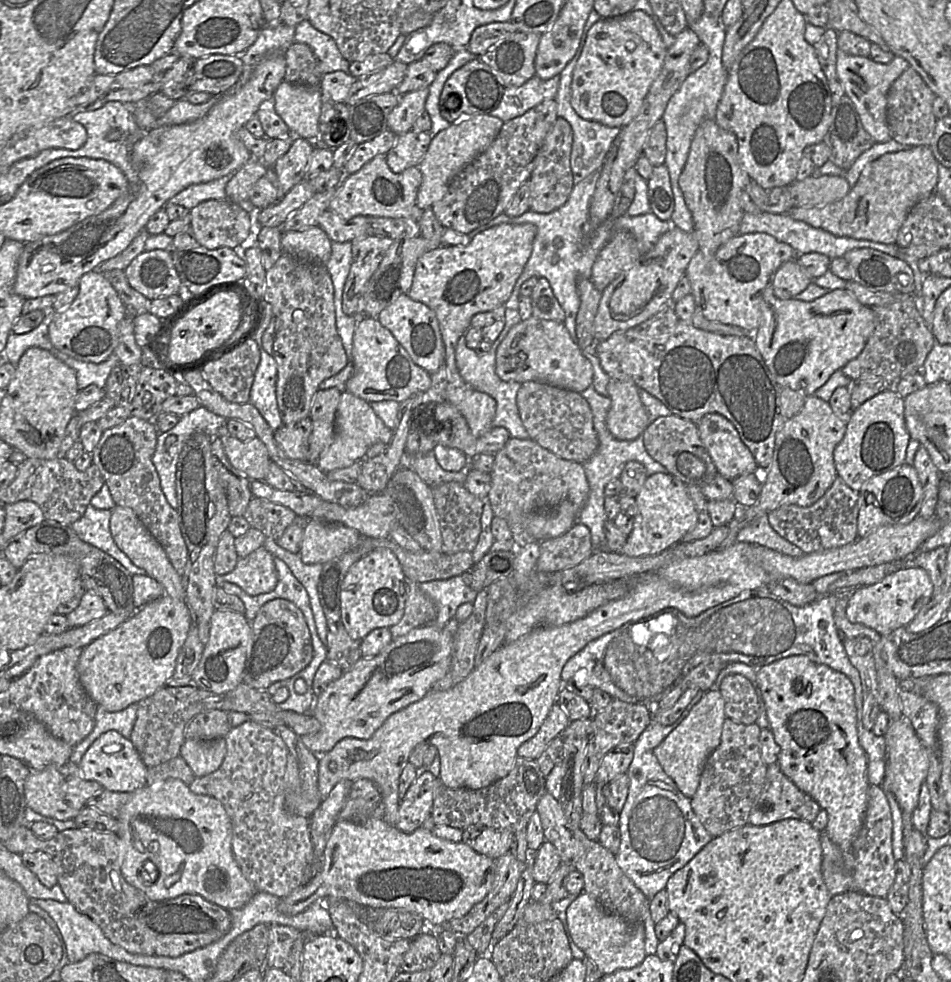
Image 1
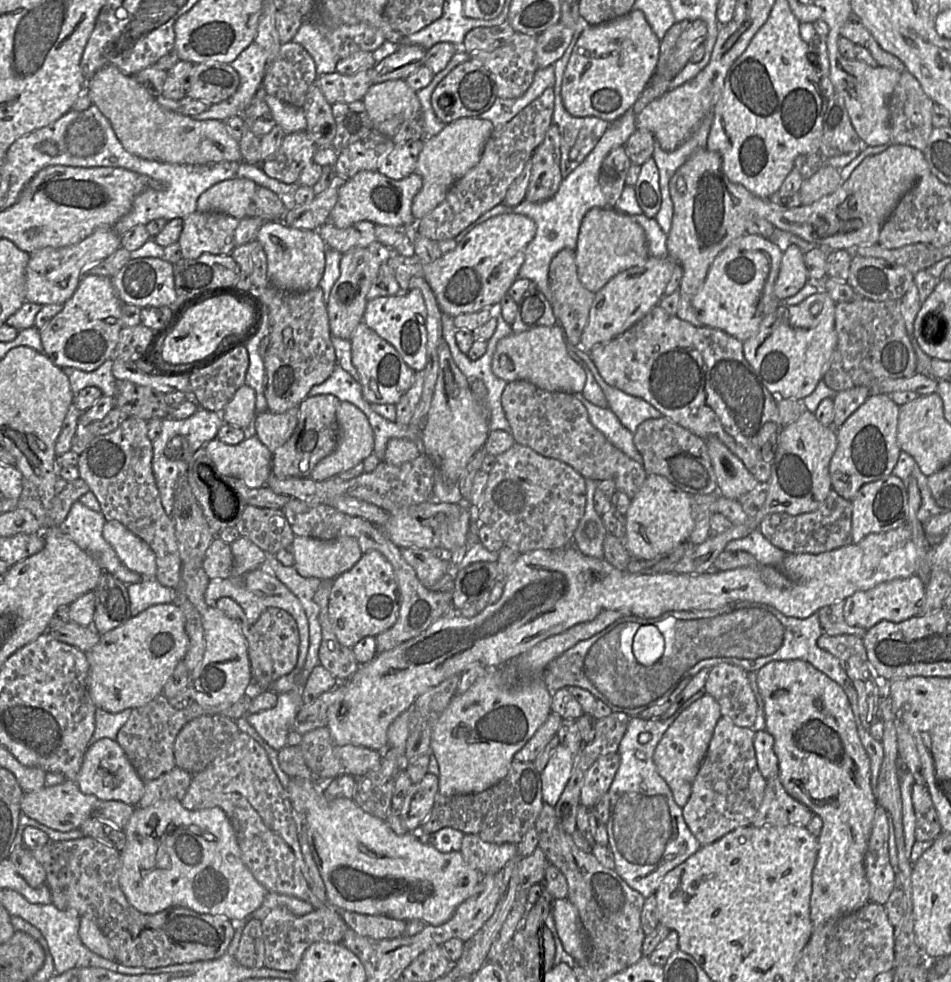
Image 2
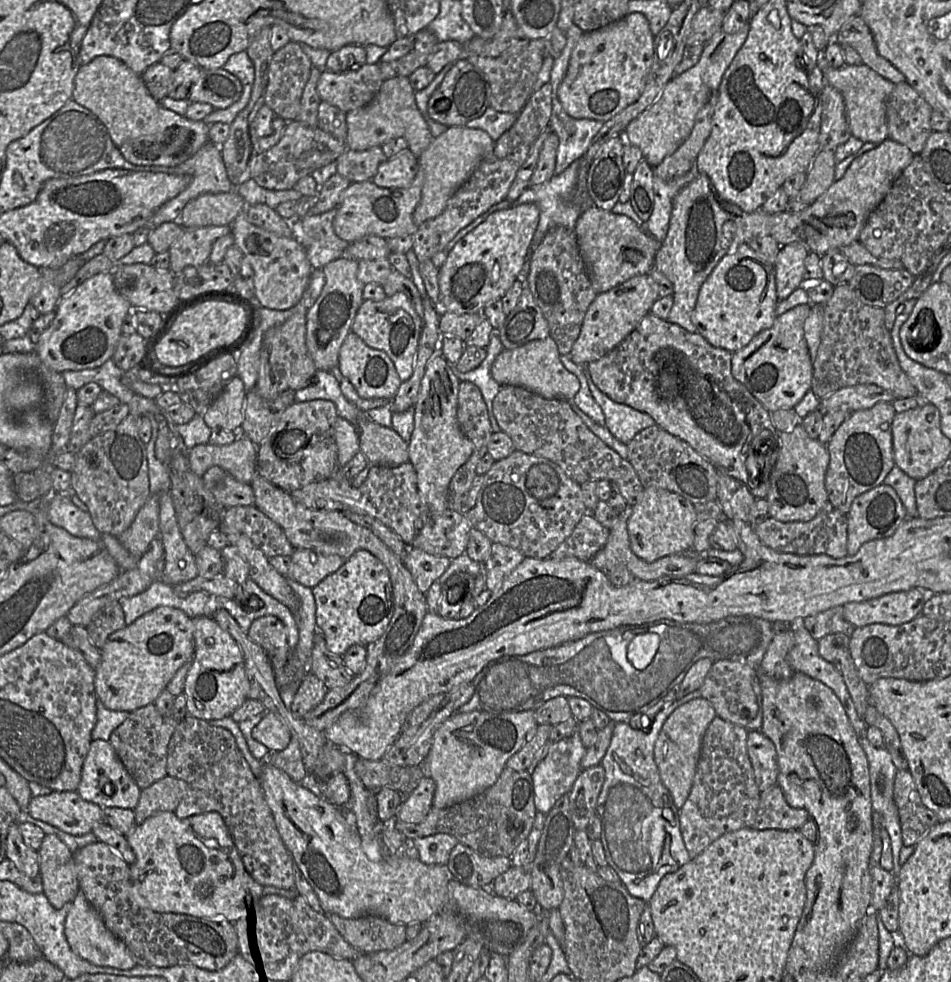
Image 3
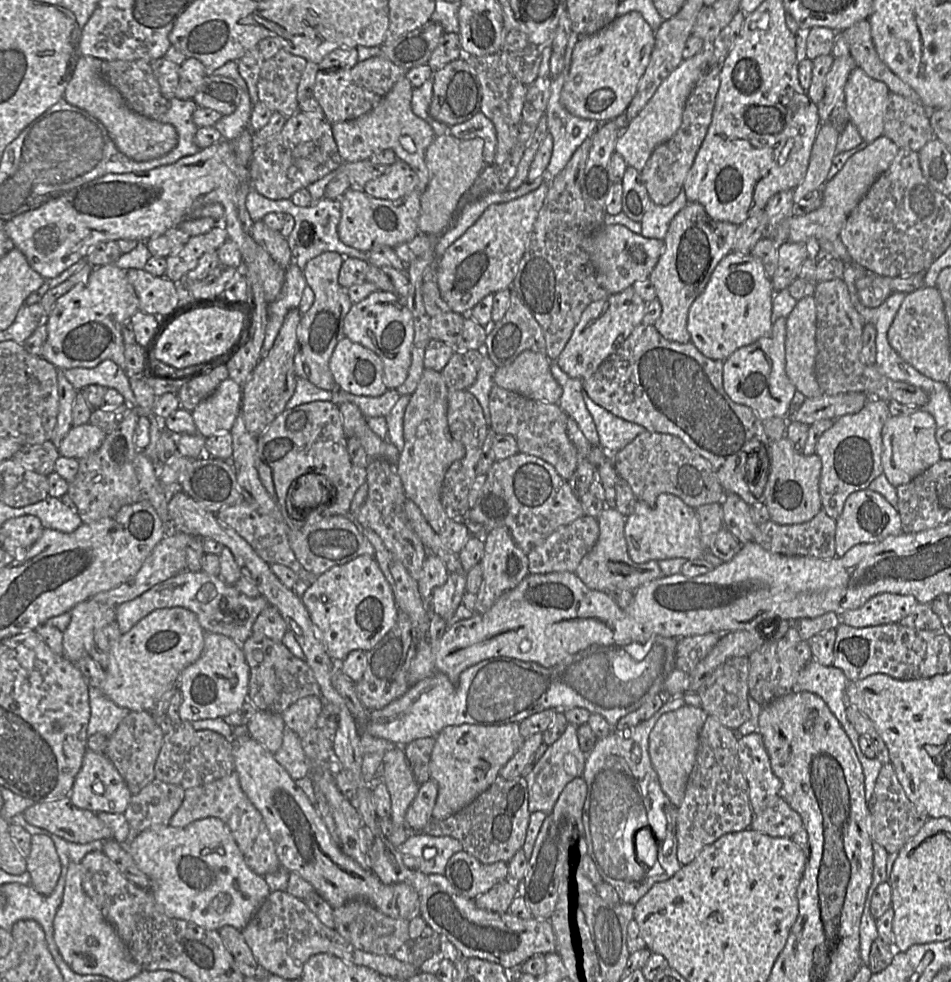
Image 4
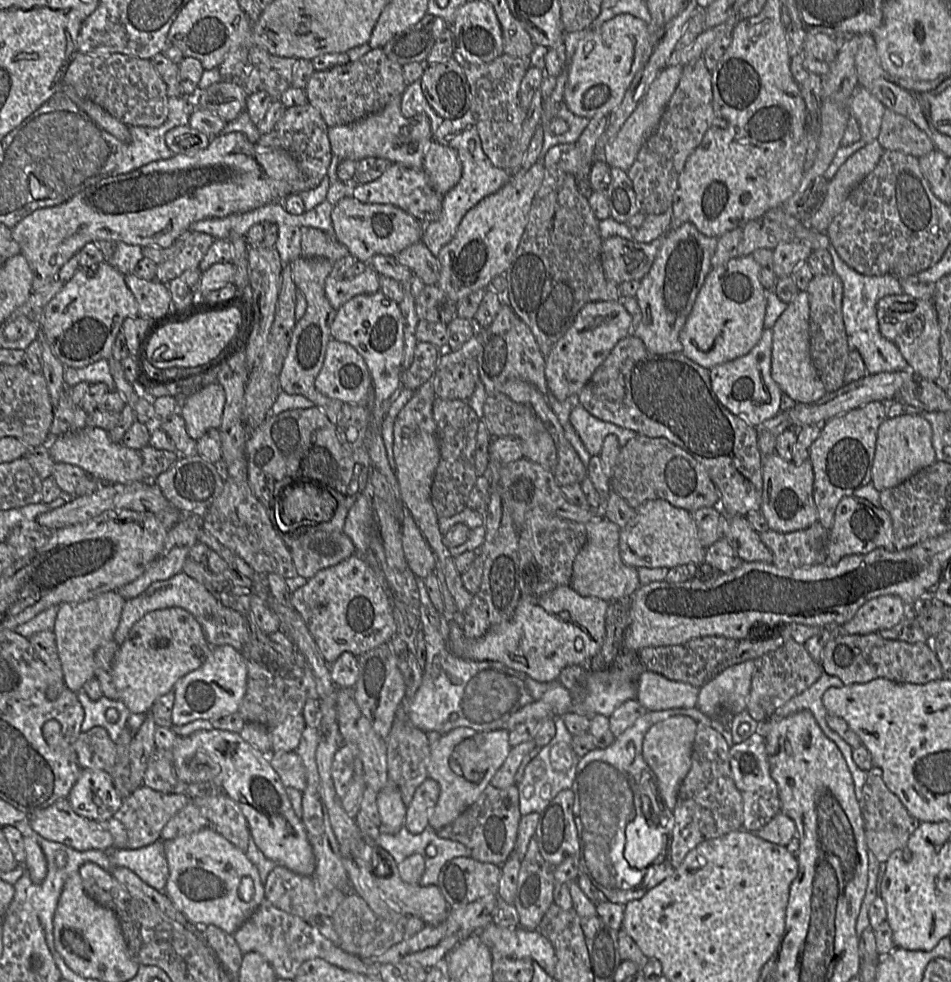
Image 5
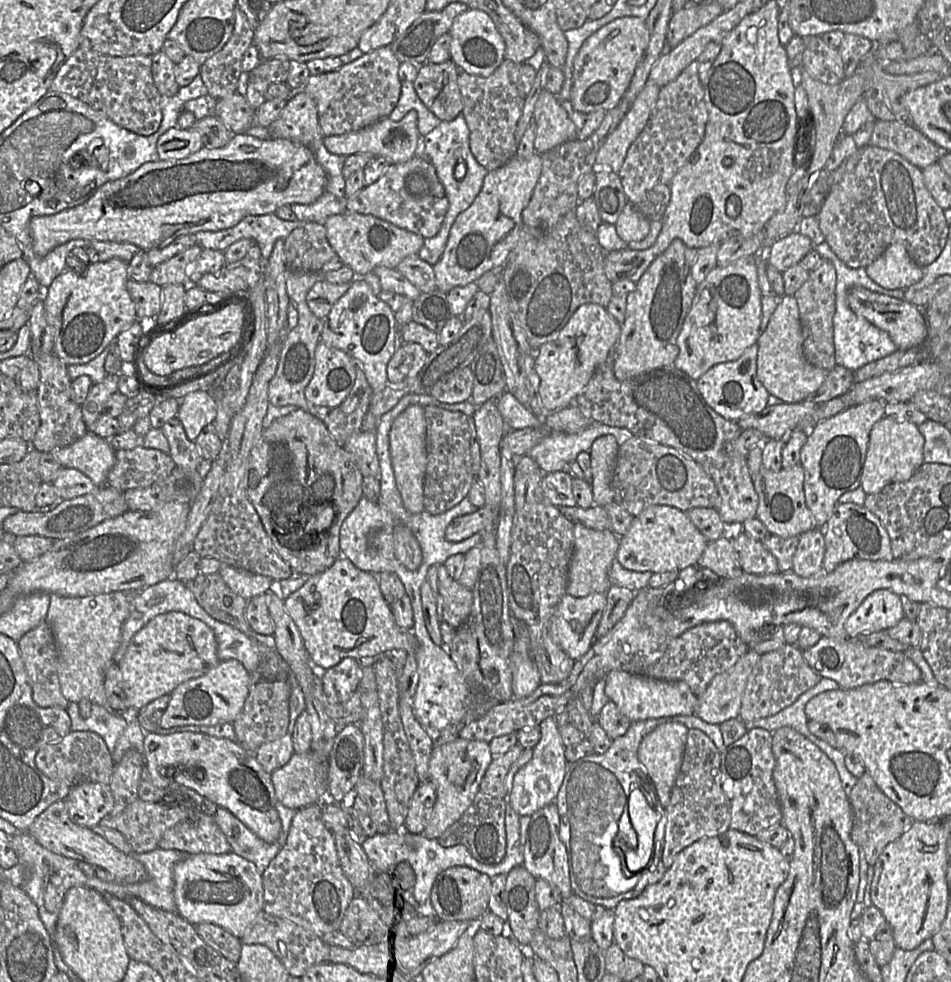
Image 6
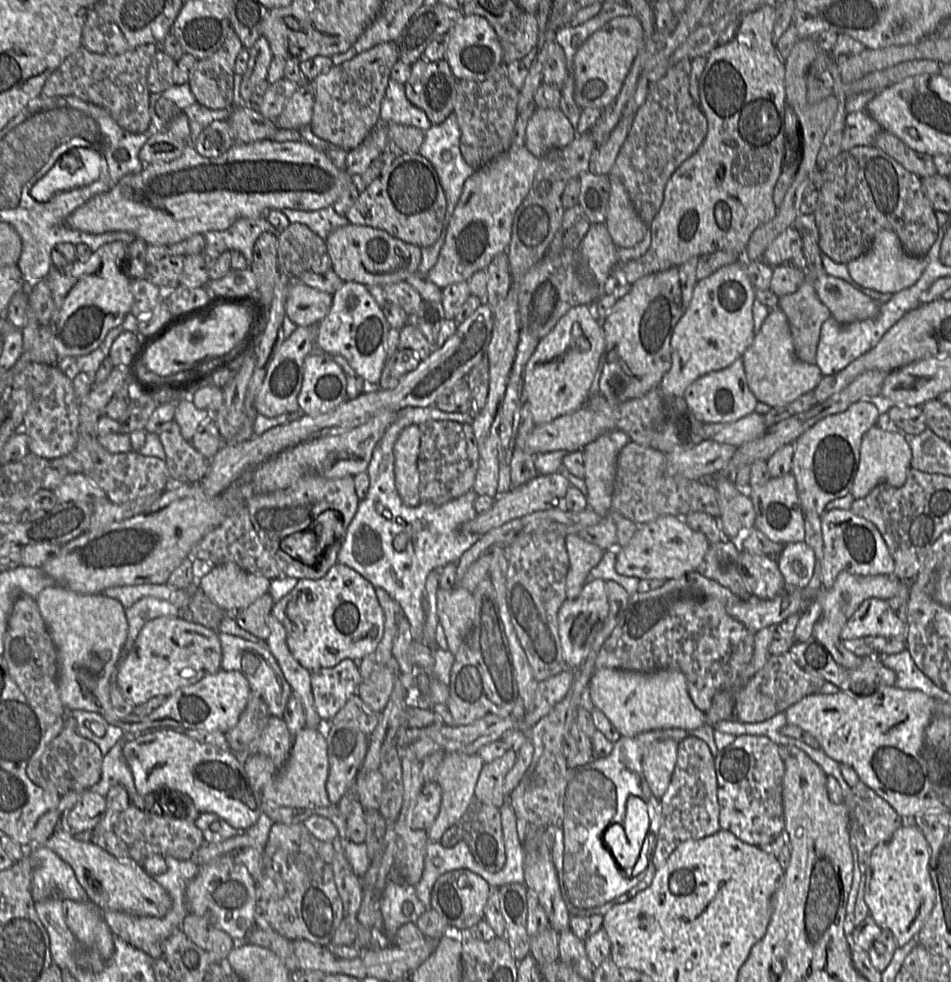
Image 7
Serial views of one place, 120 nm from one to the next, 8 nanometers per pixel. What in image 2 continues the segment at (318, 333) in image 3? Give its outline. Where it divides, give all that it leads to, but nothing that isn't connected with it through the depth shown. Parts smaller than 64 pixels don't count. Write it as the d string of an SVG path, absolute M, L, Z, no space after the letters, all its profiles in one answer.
M382 245L353 248L342 254L340 275L326 301L329 328L333 337L350 339L356 326L362 321L367 303L366 294L376 278L381 264L393 253Z

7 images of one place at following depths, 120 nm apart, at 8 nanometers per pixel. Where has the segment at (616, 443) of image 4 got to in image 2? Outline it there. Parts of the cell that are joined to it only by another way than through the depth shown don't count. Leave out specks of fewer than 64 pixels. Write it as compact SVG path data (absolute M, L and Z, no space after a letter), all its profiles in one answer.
M579 350L578 356L586 363L602 389L608 408L630 432L634 434L637 427L648 419L662 417L662 414L645 400L626 394L607 384L587 351Z

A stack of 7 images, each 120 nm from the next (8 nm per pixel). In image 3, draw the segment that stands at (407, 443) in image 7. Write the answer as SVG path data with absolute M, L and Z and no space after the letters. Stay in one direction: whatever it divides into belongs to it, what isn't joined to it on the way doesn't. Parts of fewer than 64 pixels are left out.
M438 349L427 363L414 405L414 429L408 443L409 462L417 474L417 489L430 512L448 508L448 488L456 471L470 458L473 443L461 431L457 420L460 379Z

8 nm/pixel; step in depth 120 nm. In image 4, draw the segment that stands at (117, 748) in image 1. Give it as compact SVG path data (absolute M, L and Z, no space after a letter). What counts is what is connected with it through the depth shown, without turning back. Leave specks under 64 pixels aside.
M86 750L69 794L71 802L80 809L95 813L124 813L132 796L124 779L107 756L104 753Z

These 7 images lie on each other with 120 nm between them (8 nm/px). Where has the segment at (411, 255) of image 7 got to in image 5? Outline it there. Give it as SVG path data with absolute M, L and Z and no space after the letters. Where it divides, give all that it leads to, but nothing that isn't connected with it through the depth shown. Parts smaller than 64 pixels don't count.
M351 195L341 198L331 212L336 239L356 260L369 263L376 254L396 256L422 238L422 223L390 204L363 203Z

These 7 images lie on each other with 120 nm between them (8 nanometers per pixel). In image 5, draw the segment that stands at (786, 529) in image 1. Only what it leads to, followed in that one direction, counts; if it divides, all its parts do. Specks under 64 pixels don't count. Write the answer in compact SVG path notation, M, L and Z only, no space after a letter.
M816 521L810 527L789 533L771 529L760 534L760 539L773 555L778 568L799 568L814 563L825 563L829 530Z

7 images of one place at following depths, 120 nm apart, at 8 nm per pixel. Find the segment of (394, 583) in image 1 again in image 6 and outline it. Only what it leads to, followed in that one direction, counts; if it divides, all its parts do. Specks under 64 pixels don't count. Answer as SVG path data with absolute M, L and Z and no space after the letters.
M340 556L326 570L310 576L300 589L284 600L288 615L296 624L312 665L327 670L346 657L360 662L374 662L394 649L415 654L417 640L412 630L397 626L390 605L379 587L379 574L357 568Z

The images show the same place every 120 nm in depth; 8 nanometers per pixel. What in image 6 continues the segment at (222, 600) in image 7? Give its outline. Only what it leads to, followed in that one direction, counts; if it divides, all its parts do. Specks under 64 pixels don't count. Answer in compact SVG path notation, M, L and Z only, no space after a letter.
M222 566L219 574L232 592L246 600L250 600L261 594L266 594L273 584L273 580L267 576L231 566Z

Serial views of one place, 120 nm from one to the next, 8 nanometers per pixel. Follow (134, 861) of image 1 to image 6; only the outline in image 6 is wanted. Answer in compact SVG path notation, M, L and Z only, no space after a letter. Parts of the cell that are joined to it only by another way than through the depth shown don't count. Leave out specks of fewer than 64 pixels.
M234 852L187 855L174 867L176 912L192 925L211 923L240 939L263 911L262 878L255 864Z

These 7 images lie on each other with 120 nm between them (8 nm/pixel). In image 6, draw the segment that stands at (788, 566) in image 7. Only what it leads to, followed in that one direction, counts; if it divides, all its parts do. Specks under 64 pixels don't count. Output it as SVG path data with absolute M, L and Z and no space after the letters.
M813 529L799 535L798 539L792 572L801 577L810 577L821 572L825 552L822 532L819 529Z

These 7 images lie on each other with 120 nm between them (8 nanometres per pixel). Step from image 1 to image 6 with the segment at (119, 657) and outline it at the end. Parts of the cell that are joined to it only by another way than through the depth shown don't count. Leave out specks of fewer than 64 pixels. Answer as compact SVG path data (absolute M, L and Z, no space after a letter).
M183 612L157 615L130 641L118 663L130 710L138 711L181 683L206 674L219 663L215 634L204 622Z

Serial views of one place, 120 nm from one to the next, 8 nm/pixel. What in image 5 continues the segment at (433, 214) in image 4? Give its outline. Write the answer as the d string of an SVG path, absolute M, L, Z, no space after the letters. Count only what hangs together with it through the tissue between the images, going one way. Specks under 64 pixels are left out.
M431 140L423 161L423 169L432 188L444 196L460 180L462 165L457 151Z

